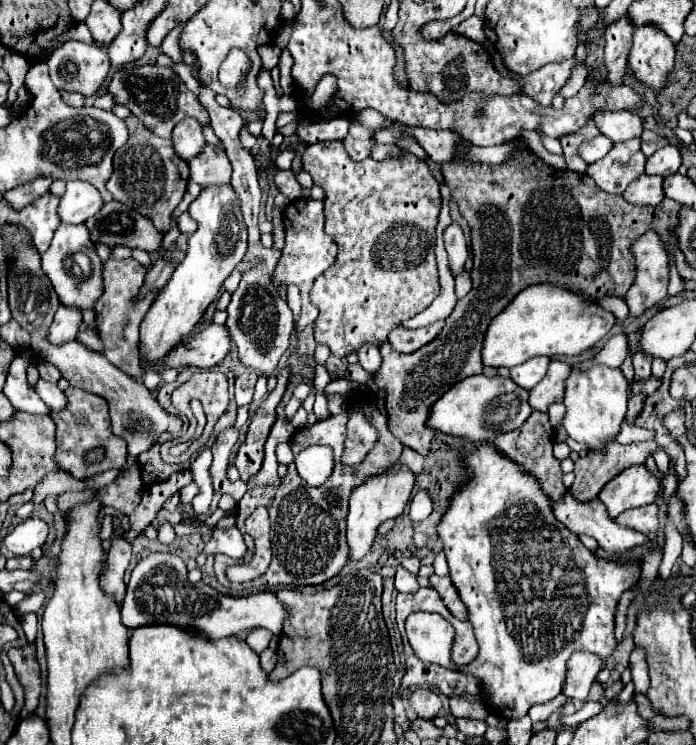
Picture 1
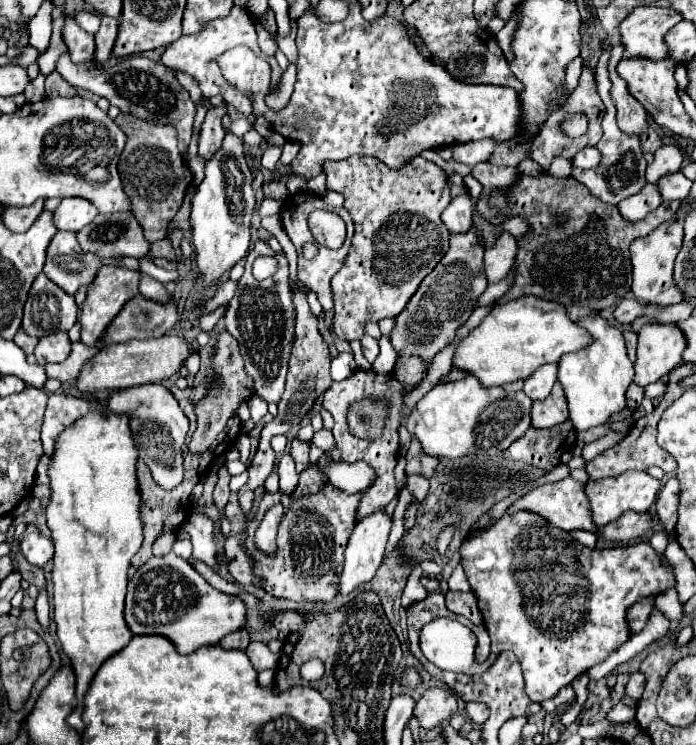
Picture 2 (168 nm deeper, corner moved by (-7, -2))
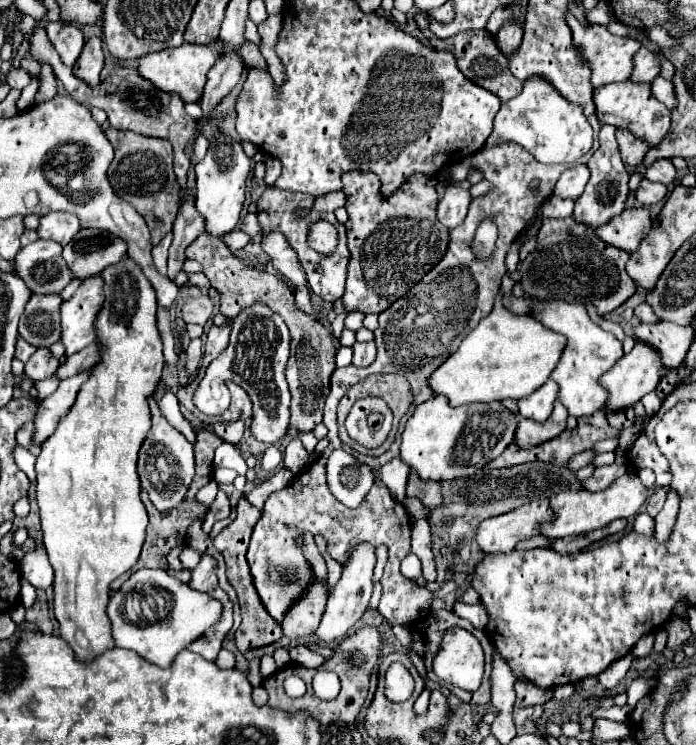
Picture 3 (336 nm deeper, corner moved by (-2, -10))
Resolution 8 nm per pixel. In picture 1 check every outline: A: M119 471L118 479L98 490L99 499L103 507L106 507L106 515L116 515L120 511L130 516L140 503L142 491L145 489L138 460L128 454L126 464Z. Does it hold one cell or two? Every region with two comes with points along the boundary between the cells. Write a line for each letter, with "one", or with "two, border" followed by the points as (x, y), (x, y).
A: one

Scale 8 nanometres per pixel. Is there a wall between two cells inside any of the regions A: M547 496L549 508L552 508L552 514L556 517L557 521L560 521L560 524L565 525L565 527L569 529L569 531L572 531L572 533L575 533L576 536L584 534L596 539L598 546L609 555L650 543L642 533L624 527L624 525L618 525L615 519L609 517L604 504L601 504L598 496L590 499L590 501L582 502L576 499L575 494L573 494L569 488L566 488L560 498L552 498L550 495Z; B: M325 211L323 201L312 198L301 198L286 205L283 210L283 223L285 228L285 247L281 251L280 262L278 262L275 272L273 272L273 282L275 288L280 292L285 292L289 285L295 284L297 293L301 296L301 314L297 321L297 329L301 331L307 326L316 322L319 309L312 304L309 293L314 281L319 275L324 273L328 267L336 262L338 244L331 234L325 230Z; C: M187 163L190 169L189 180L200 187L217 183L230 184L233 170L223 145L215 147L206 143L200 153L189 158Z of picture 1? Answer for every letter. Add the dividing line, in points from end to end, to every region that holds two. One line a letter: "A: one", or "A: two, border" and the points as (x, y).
A: one
B: one
C: one

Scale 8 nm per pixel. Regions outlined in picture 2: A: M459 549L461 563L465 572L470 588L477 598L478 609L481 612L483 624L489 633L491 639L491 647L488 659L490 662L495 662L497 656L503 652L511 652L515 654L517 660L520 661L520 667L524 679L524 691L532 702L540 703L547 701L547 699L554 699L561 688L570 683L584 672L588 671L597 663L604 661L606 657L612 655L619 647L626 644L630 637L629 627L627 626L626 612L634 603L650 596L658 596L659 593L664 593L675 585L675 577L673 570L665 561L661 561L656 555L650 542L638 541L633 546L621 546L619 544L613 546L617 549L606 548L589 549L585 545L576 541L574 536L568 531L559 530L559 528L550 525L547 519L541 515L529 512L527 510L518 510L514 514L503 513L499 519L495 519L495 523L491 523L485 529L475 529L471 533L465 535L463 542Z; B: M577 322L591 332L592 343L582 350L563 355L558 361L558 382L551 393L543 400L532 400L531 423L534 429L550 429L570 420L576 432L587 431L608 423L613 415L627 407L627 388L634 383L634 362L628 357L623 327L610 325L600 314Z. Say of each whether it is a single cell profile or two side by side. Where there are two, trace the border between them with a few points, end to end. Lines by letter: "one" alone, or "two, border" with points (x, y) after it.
A: one
B: two, border (558, 381), (566, 397), (568, 419)

